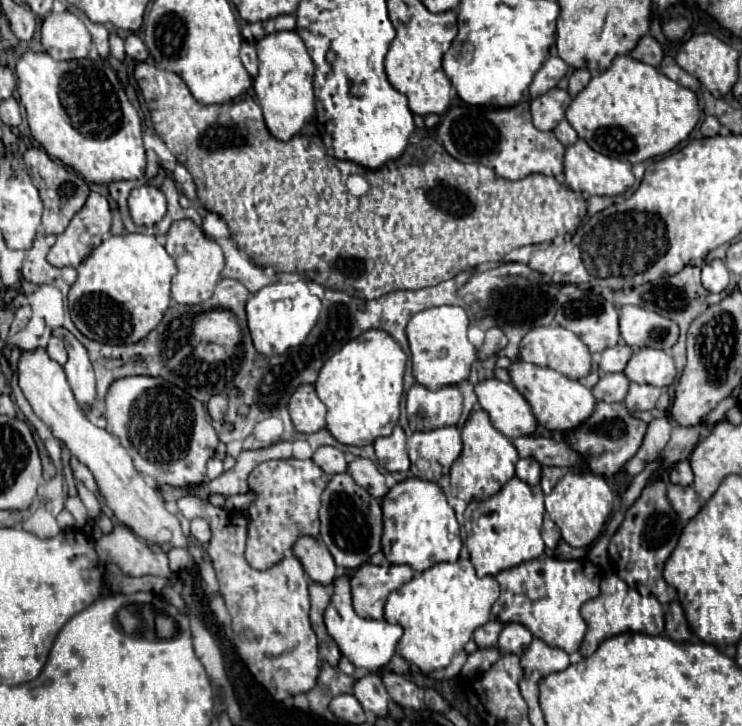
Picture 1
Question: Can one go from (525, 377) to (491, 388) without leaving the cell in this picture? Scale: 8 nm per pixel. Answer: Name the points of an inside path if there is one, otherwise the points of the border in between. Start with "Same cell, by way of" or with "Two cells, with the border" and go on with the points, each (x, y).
Two cells, with the border (511, 382), (528, 400), (539, 424)

